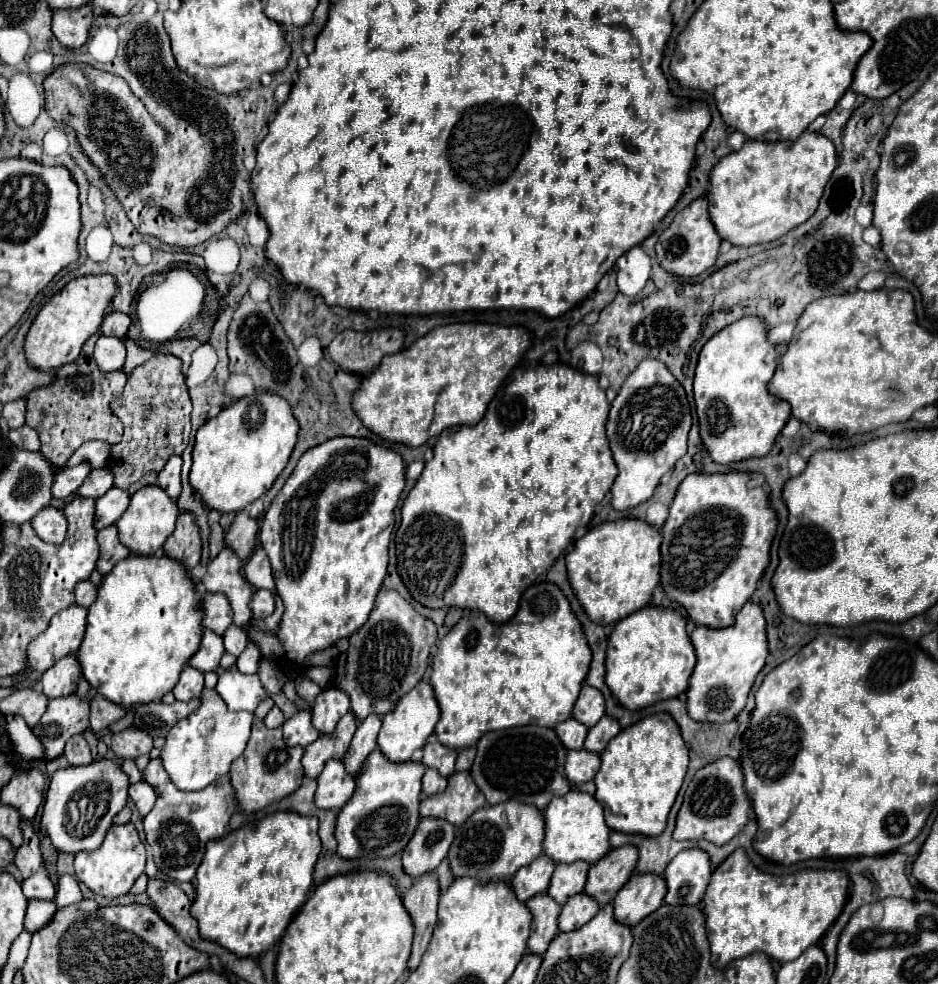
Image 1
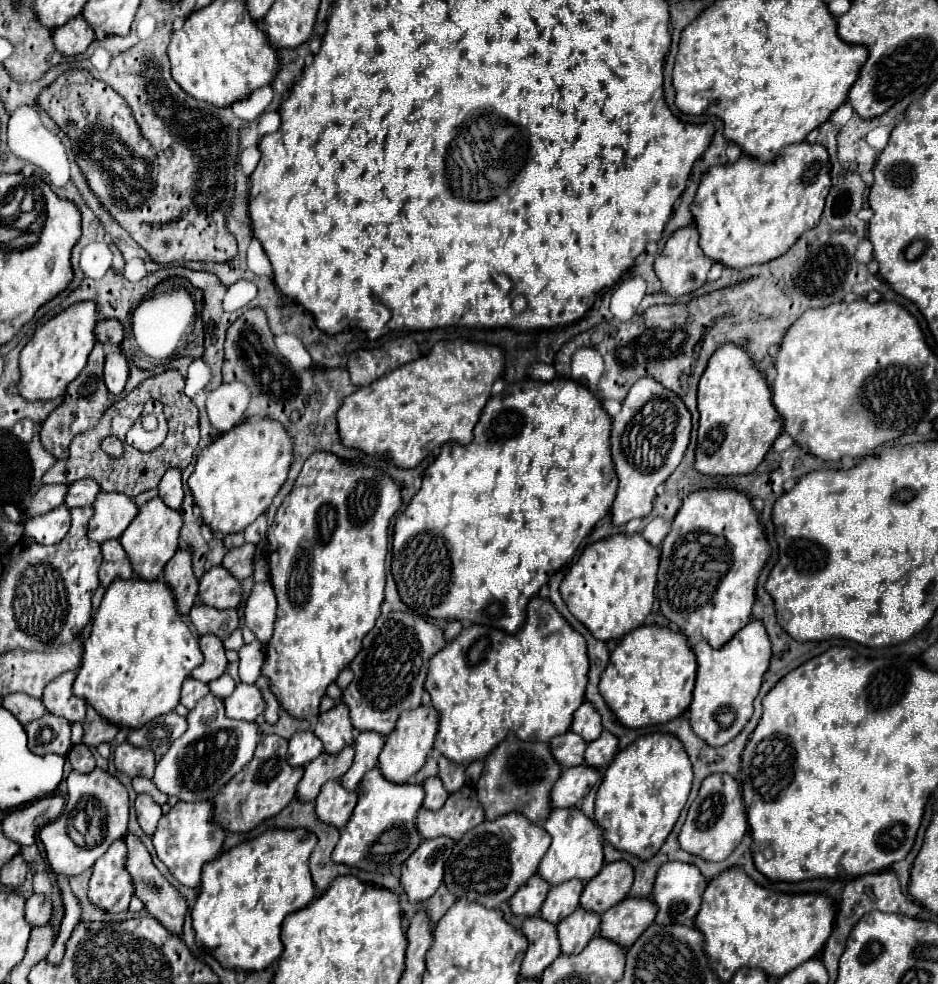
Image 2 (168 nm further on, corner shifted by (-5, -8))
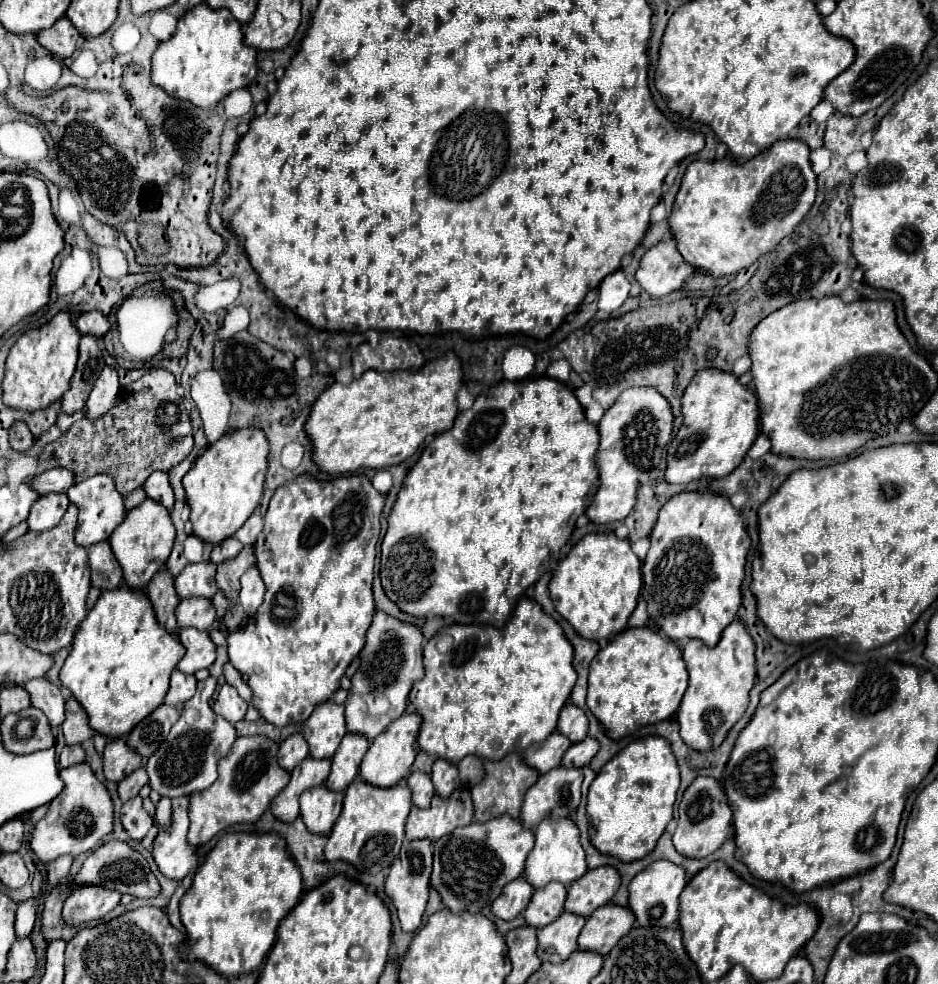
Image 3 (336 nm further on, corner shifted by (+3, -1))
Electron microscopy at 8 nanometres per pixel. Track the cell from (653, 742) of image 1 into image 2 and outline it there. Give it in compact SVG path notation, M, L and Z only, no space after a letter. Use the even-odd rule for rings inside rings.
M653 732L637 738L615 754L597 790L595 820L605 830L605 840L617 850L631 852L641 860L657 854L687 802L691 780L689 756L673 734Z

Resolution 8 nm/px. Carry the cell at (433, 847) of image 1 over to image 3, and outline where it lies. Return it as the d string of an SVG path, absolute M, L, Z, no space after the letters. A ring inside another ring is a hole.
M427 839L403 841L399 859L401 859L401 863L393 863L391 871L385 879L385 895L397 907L401 929L403 931L415 931L421 925L421 917L423 917L427 897L429 897L429 875L431 875L431 861L433 861L431 841L427 841Z

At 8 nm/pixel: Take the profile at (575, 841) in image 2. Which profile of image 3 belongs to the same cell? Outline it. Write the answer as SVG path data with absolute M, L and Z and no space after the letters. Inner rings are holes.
M545 819L541 827L535 831L535 847L527 857L527 865L523 877L535 887L541 889L551 881L559 881L563 885L571 885L587 871L585 851L579 843L579 829L571 819Z

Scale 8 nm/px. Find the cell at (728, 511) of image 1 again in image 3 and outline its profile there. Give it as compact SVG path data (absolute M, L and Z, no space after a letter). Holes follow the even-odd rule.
M679 493L671 497L659 511L659 519L649 535L651 549L643 563L643 589L647 613L657 627L671 639L701 639L707 647L715 647L723 629L735 619L741 605L741 581L751 539L739 517L739 511L715 493Z

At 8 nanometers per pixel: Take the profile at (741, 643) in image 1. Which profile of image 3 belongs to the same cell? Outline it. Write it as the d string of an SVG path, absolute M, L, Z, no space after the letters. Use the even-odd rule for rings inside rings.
M741 621L729 623L721 641L709 649L701 641L691 639L683 647L683 661L689 671L689 687L677 709L681 737L687 747L707 751L719 747L727 731L743 717L749 705L749 691L755 685L755 643Z

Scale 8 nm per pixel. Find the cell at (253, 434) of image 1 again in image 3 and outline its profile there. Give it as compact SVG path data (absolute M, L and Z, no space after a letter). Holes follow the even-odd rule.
M241 429L223 435L217 443L209 445L183 477L187 503L191 507L193 535L203 543L217 545L231 537L255 511L261 501L263 481L267 473L269 443L261 429Z

